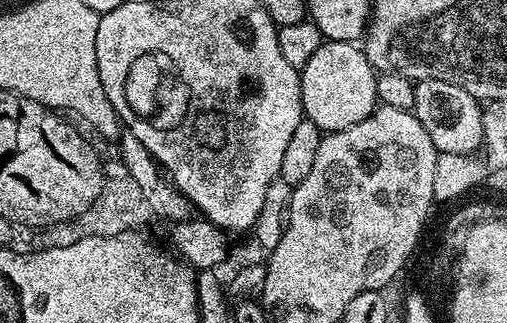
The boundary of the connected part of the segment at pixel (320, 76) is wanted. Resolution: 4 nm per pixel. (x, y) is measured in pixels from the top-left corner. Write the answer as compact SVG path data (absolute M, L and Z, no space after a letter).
M322 41L319 52L307 60L301 71L301 108L306 119L318 126L322 132L351 128L359 120L377 109L378 71L367 60L364 49L352 42Z

